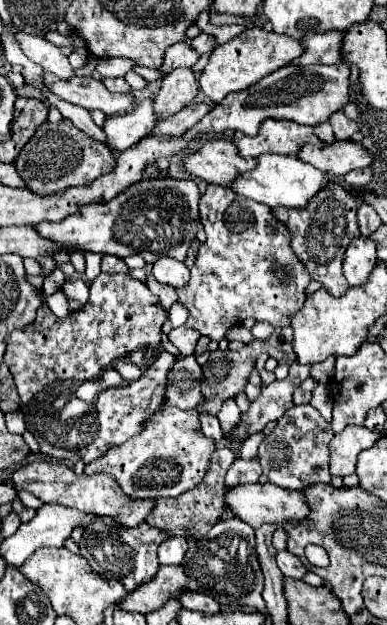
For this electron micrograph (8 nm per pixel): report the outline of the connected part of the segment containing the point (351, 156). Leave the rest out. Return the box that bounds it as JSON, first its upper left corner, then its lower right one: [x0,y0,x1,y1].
[299,141,371,177]

